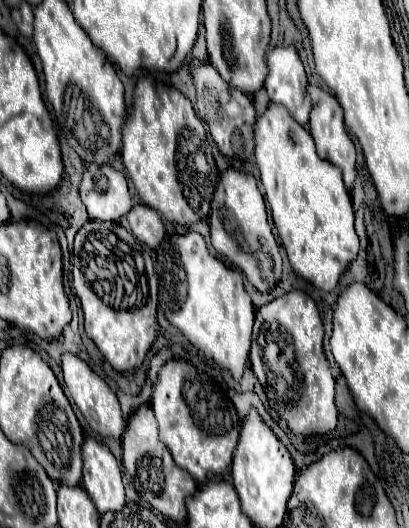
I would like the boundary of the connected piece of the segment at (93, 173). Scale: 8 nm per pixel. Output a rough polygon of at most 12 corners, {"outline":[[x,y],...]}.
{"outline":[[86,165],[80,199],[90,219],[132,209],[128,181],[110,165]]}

